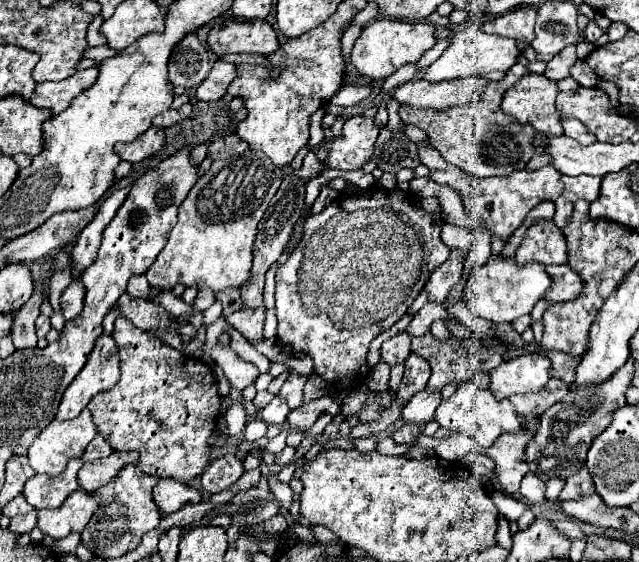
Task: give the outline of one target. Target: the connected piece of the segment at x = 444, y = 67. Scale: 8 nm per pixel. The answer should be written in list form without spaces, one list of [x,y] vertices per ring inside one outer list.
[[[471,24],[461,32],[455,32],[451,38],[451,46],[429,66],[423,70],[421,78],[429,82],[441,82],[441,80],[453,80],[453,78],[469,78],[469,76],[485,76],[493,70],[509,70],[515,62],[521,50],[517,48],[513,38],[505,36],[491,36],[483,32],[481,26]]]

